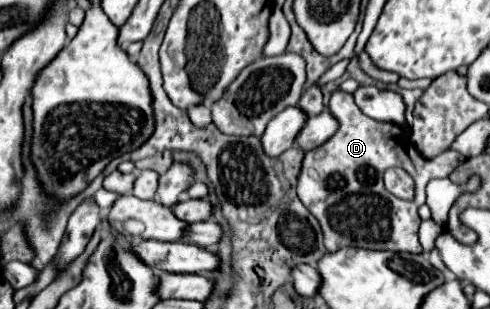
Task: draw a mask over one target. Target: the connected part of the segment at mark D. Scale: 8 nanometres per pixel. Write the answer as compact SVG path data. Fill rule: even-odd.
M336 90L330 98L328 110L336 116L340 128L328 142L306 152L298 178L298 198L320 220L326 250L334 252L344 246L356 246L420 254L422 244L418 240L418 228L422 220L418 208L426 202L424 188L432 178L446 178L466 160L466 156L456 150L446 150L440 156L426 160L416 152L410 134L404 128L376 122L366 114L360 114L360 108L348 92ZM392 166L404 168L414 178L416 198L412 202L400 200L384 188L382 176Z

